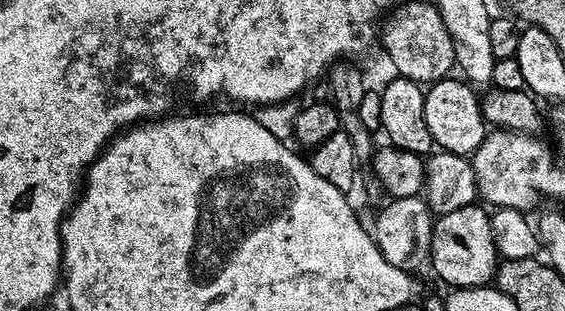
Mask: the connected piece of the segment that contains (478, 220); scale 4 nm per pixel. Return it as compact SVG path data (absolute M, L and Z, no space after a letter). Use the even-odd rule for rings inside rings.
M470 205L455 213L436 216L429 246L428 262L433 271L449 287L484 287L494 282L499 256L489 224L490 212L484 206Z

